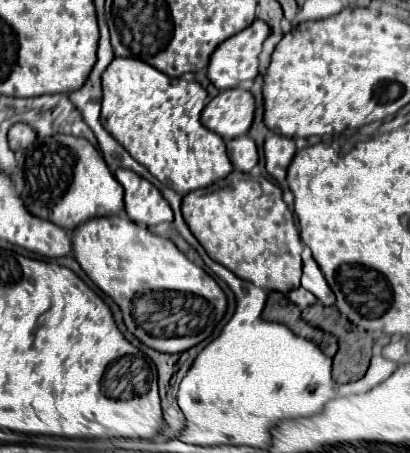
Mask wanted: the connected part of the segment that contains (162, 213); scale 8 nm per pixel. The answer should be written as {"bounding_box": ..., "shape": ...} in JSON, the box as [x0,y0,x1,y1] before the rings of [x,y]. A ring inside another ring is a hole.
{"bounding_box":[115,169,173,227],"shape":[[[117,169],[115,177],[125,189],[125,211],[131,221],[145,227],[155,227],[163,221],[173,221],[173,211],[169,203],[147,179],[139,177],[129,169]]]}

